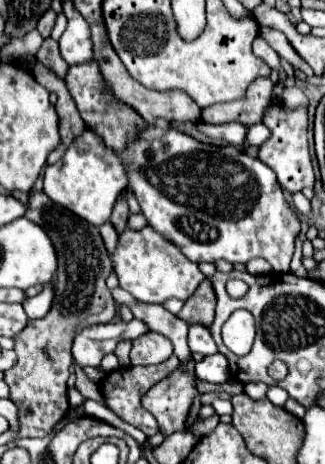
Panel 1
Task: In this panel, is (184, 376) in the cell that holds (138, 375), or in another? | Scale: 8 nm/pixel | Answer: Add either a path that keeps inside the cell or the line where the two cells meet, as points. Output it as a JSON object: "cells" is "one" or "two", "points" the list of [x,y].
{"cells":"two","points":[[144,395],[148,393],[148,390],[152,389],[152,386],[155,386],[160,380],[167,378],[174,370],[177,370],[181,363]]}

